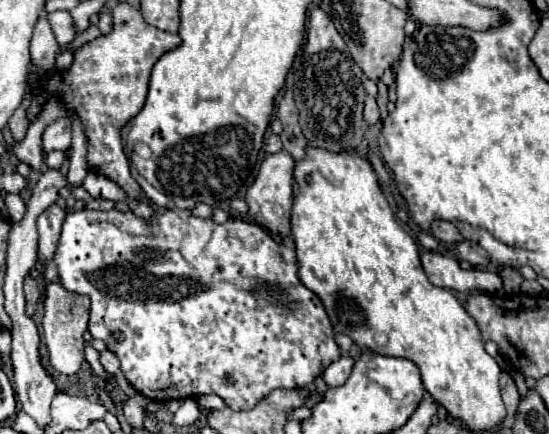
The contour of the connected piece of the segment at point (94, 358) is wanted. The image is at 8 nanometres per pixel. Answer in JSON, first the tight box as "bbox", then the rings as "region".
{"bbox":[84,345,113,381],"region":[[[91,345],[86,346],[84,355],[85,355],[86,361],[90,364],[93,371],[98,376],[103,378],[105,381],[113,379],[113,377],[108,372],[106,372],[103,366],[100,364],[99,352],[96,349],[94,349],[93,346]]]}

